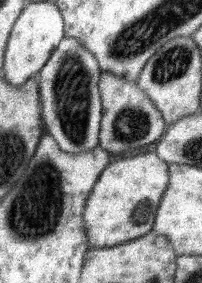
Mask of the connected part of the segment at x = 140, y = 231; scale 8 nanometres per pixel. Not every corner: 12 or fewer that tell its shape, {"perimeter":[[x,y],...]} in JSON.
{"perimeter":[[154,150],[109,162],[84,207],[88,250],[152,231],[168,183]]}

